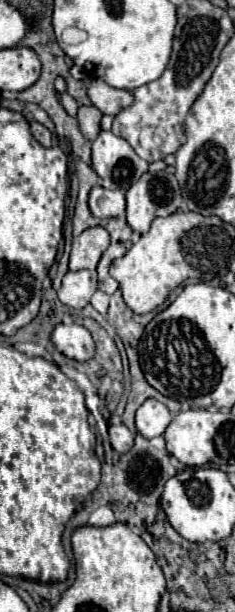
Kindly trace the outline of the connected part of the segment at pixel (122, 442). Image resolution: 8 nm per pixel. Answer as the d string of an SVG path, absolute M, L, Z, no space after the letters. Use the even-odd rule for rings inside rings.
M125 424L119 426L109 426L109 436L111 436L111 446L119 452L125 454L133 446L133 434L127 430Z

